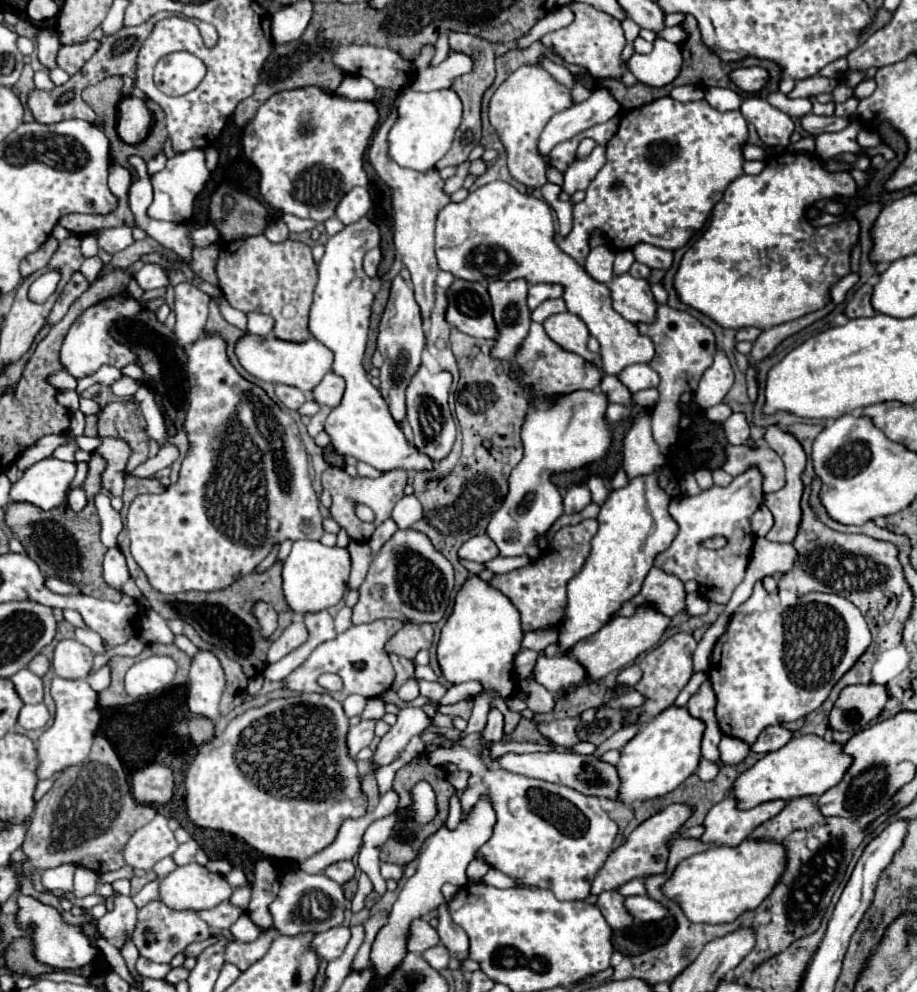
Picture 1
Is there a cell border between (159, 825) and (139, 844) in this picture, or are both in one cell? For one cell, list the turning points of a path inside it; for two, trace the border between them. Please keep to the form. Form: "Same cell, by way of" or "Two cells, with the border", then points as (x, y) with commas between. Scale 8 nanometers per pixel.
Same cell, by way of (152, 826), (141, 845)

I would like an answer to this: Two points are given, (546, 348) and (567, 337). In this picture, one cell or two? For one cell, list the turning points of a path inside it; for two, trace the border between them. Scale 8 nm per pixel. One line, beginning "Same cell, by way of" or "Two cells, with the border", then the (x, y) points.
Two cells, with the border (542, 324), (548, 337), (554, 343), (560, 345), (562, 349), (577, 353), (579, 356), (584, 357), (586, 361), (601, 368)

